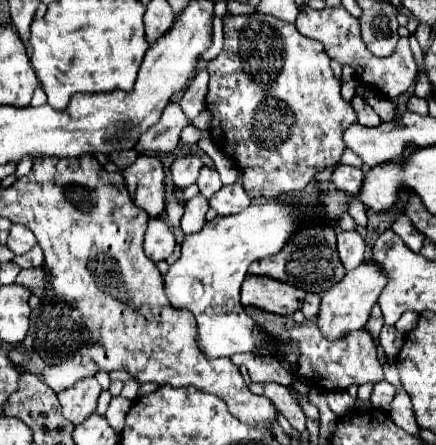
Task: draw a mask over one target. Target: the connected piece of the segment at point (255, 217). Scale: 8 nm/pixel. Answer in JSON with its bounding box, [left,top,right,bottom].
[165,200,301,358]

